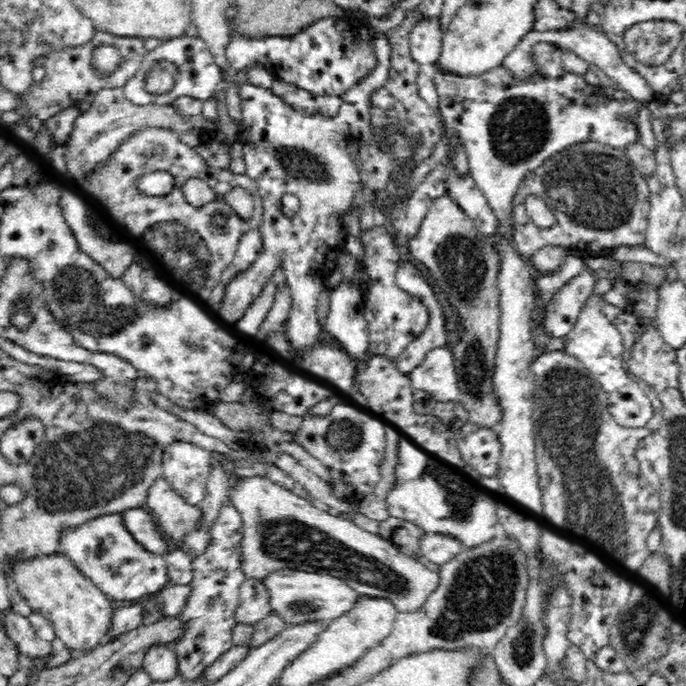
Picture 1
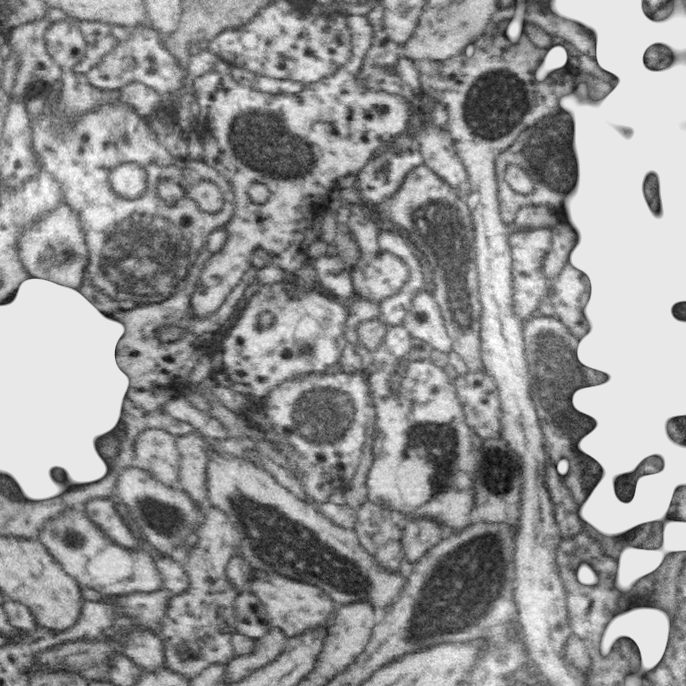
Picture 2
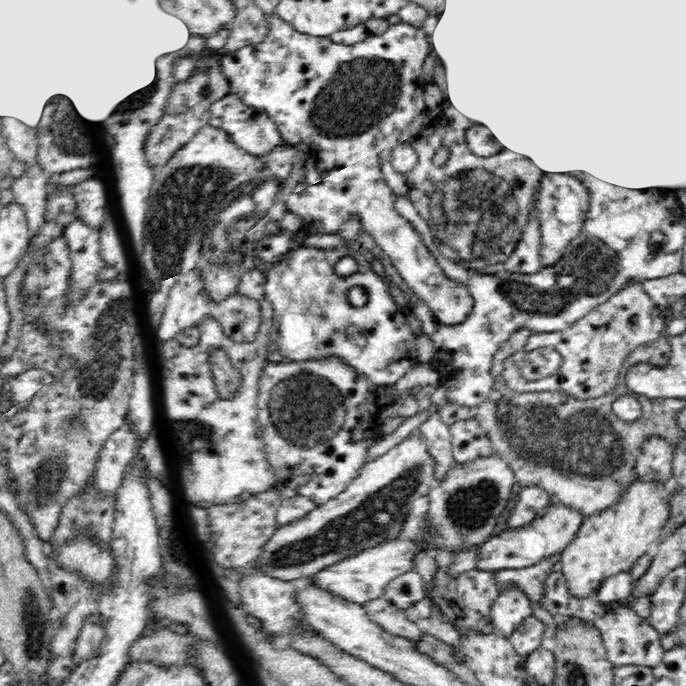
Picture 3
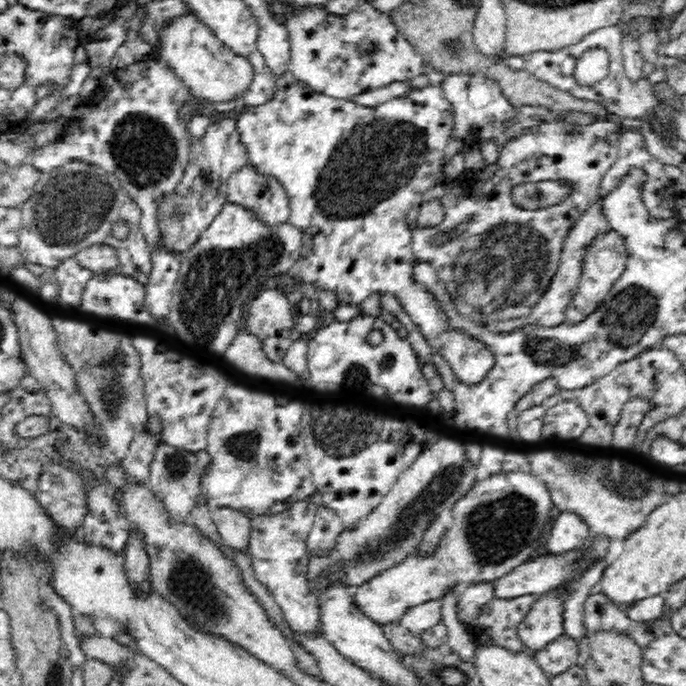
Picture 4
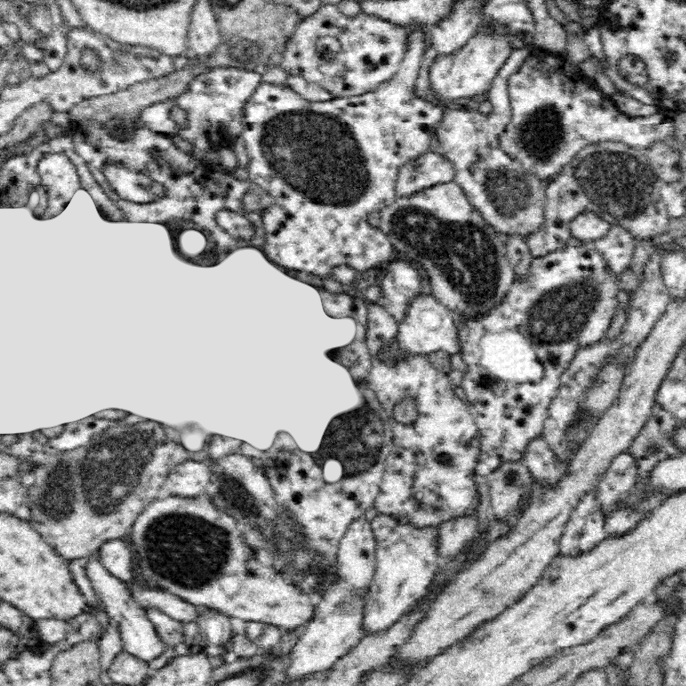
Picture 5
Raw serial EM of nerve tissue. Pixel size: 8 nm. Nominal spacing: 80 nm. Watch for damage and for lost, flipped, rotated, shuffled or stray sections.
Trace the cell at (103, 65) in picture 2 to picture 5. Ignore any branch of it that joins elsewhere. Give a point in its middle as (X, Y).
(210, 115)

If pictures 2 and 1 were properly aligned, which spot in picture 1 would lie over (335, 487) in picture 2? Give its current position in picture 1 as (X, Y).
(353, 500)

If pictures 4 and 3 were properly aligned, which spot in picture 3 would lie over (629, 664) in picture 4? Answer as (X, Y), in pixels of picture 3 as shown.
(592, 644)

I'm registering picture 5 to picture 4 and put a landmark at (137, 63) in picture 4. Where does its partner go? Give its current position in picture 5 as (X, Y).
(543, 51)

